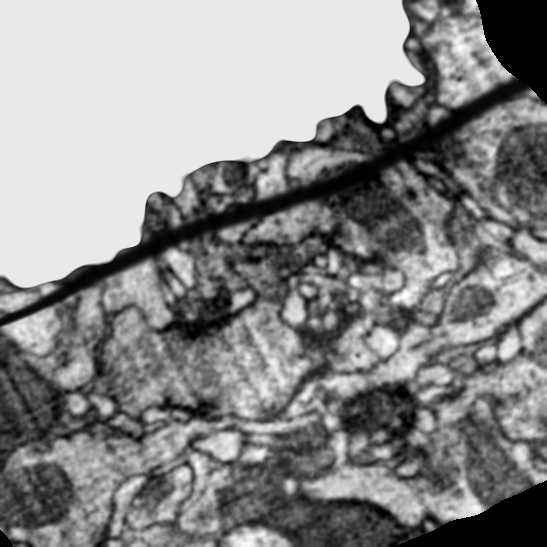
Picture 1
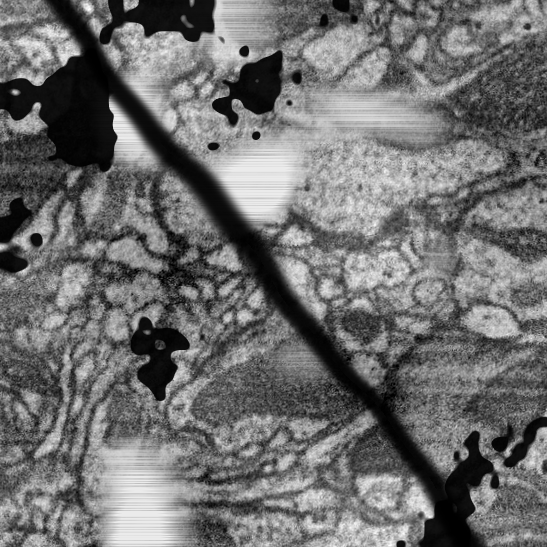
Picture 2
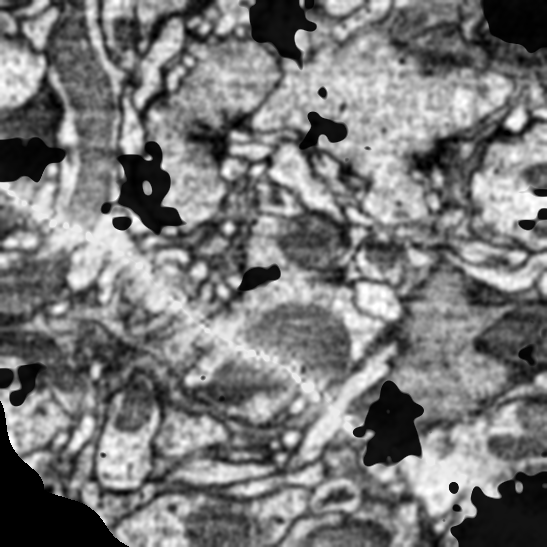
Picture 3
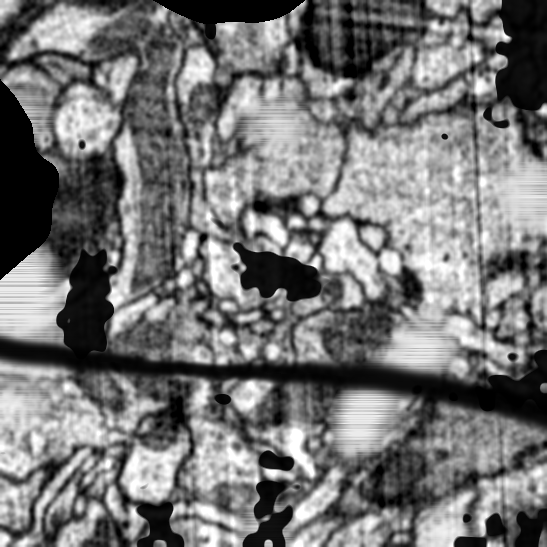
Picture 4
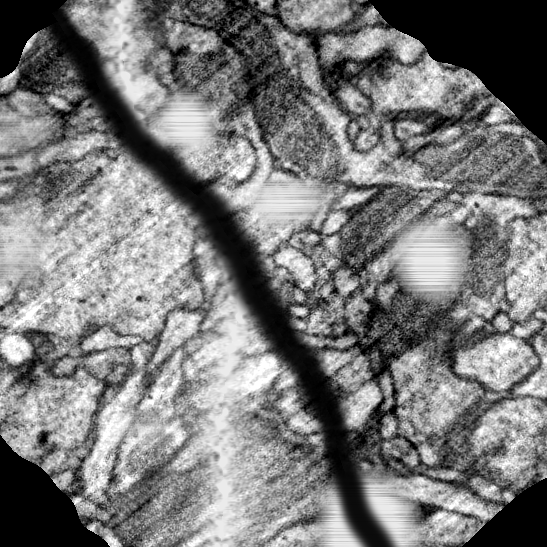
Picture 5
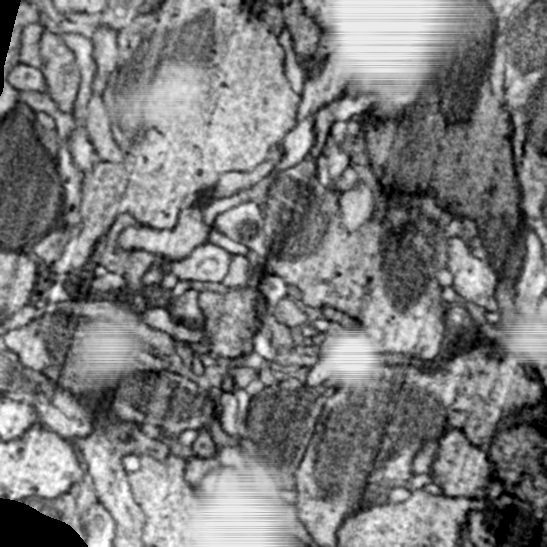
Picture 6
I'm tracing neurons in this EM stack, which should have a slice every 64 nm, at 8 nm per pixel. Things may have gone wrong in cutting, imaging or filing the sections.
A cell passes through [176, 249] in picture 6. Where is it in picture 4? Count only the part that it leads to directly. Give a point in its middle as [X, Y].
[340, 245]

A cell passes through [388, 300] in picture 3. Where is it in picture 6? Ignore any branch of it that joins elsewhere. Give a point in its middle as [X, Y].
[357, 206]

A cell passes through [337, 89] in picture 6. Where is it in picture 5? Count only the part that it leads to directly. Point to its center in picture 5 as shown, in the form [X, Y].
[115, 419]

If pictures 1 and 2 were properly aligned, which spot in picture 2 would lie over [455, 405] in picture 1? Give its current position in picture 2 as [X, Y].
[50, 355]

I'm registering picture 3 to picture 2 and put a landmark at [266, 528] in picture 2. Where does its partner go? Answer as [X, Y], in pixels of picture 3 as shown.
[284, 504]

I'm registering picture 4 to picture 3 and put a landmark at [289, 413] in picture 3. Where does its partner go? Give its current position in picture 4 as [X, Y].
[318, 447]

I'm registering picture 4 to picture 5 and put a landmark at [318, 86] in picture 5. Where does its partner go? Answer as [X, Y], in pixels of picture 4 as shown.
[127, 188]

